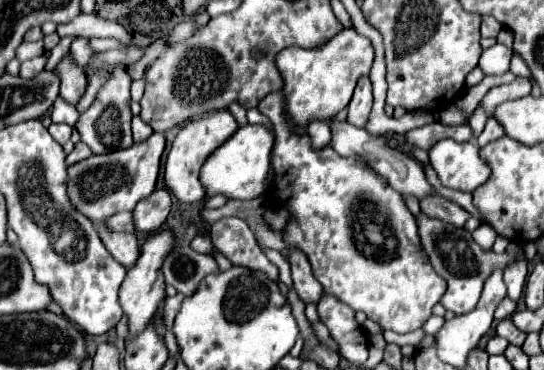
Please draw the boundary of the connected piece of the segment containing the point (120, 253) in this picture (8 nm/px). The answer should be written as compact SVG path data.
M98 222L96 228L98 228L98 234L100 234L100 240L104 242L106 250L120 262L124 264L126 268L130 268L138 254L140 254L140 246L138 246L138 238L136 234L126 234L126 232L112 232L110 228L104 228L106 222Z

